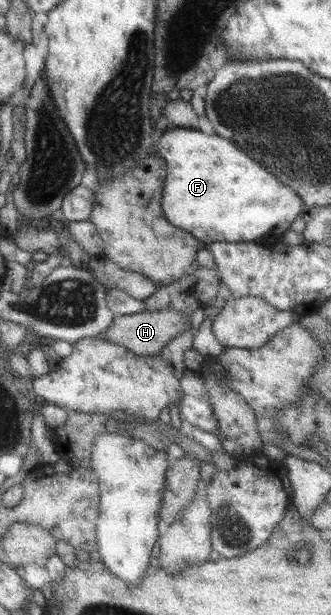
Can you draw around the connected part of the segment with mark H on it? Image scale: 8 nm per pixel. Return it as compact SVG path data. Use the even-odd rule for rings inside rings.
M141 310L131 315L114 316L113 323L96 336L120 345L135 355L153 356L158 354L172 337L185 330L195 332L190 328L189 317L181 314L179 310Z

